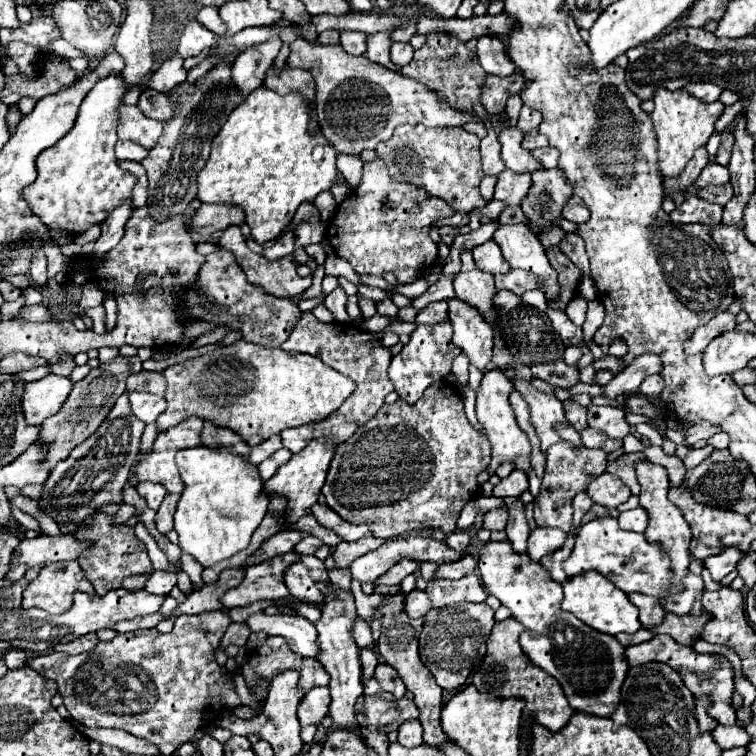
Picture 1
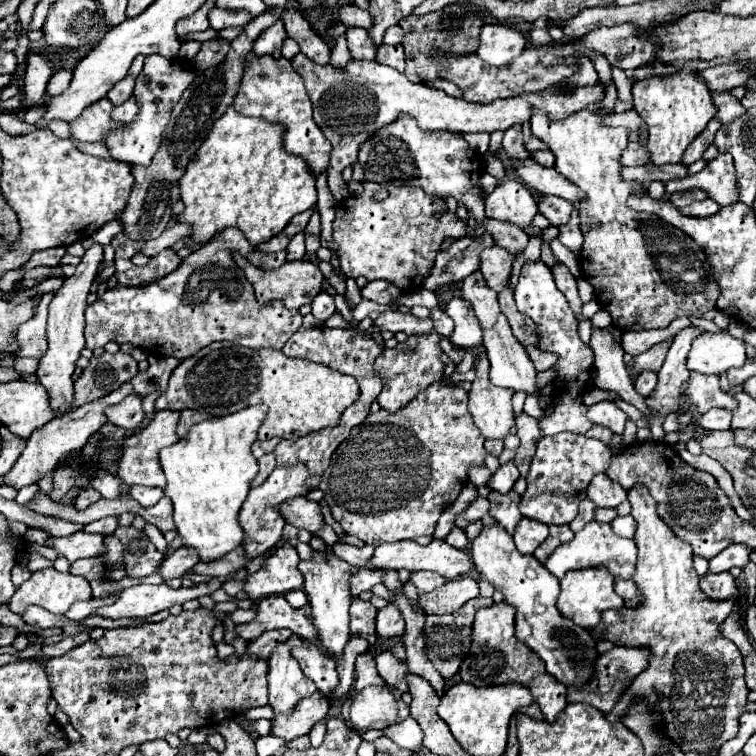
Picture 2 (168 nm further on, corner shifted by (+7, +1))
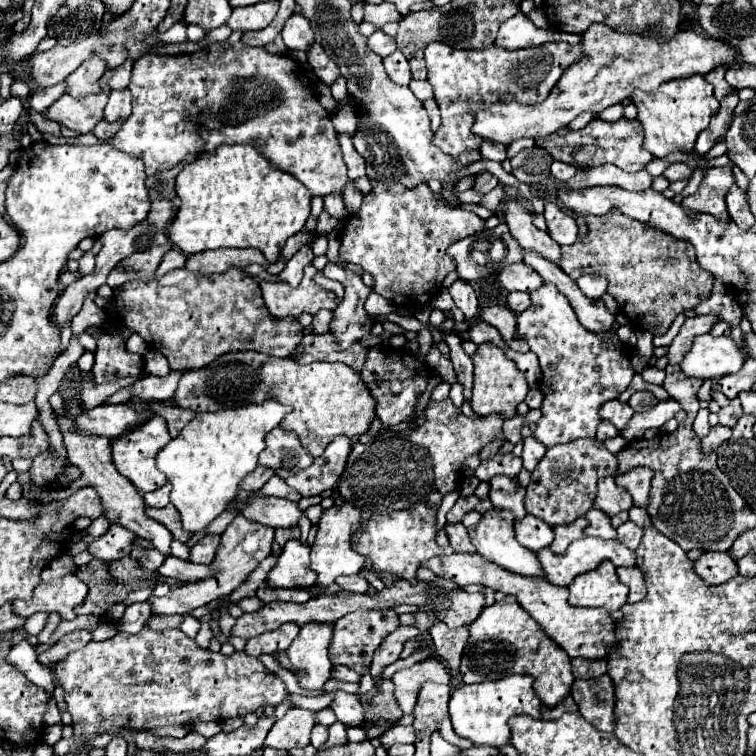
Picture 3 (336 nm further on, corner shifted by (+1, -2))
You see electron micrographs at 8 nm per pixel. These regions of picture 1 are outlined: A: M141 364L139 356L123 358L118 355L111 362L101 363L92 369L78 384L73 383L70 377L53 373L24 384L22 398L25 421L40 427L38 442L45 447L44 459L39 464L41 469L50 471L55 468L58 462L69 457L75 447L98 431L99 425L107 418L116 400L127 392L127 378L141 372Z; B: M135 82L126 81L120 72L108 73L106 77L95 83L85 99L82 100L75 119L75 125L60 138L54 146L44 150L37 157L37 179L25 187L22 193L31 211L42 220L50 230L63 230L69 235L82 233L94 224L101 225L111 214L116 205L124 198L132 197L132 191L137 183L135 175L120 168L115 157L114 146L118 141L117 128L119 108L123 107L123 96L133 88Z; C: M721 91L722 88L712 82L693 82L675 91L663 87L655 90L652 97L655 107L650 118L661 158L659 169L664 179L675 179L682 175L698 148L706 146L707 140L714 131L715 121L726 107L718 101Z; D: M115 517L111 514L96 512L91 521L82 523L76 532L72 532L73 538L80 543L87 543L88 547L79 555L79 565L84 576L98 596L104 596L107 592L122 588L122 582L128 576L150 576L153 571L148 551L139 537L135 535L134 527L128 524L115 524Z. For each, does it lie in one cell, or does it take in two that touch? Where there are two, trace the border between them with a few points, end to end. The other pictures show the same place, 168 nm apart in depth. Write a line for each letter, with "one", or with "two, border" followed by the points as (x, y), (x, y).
A: two, border (74, 383), (62, 406), (40, 426)
B: one
C: two, border (682, 89), (702, 101), (717, 101)
D: one

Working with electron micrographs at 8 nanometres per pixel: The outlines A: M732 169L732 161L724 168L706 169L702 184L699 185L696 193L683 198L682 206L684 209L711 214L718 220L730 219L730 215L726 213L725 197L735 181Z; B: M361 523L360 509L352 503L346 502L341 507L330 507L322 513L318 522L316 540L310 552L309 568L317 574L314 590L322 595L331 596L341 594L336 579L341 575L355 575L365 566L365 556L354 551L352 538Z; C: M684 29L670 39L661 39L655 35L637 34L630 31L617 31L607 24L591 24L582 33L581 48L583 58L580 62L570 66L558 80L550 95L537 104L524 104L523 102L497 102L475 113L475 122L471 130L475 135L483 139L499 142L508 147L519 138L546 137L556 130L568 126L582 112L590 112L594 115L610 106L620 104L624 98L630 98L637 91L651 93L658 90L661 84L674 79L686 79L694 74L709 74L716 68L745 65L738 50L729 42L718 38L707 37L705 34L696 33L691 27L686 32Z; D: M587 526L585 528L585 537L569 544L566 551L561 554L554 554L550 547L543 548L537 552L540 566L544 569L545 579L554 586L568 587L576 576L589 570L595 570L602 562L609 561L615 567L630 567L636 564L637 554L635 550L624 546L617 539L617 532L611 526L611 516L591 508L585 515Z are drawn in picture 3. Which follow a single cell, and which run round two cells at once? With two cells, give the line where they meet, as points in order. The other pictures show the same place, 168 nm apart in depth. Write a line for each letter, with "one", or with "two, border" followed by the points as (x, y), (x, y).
A: one
B: one
C: one
D: two, border (585, 537), (589, 535), (616, 539)

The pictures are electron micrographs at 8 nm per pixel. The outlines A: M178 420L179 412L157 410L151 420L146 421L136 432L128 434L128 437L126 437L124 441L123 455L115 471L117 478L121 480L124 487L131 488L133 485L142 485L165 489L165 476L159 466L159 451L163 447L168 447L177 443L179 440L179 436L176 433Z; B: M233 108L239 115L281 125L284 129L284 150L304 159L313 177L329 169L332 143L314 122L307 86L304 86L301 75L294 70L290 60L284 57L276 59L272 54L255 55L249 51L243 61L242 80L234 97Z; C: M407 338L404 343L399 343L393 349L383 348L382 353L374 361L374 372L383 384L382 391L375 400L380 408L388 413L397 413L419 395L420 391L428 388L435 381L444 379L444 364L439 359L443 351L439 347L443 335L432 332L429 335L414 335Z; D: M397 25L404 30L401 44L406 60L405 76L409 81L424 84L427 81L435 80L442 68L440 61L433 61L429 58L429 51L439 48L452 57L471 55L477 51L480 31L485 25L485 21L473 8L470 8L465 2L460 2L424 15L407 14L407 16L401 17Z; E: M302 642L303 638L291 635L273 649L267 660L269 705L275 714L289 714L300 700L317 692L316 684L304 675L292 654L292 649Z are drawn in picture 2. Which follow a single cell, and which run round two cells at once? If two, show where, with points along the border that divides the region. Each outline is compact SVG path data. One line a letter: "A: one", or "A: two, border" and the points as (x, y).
A: one
B: one
C: one
D: one
E: one

